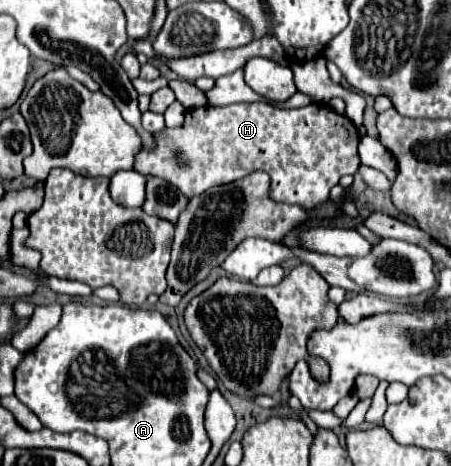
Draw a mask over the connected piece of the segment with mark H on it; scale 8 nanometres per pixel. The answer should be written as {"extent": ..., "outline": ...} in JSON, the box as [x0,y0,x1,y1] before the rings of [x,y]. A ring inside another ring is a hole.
{"extent":[134,102,360,208],"outline":[[[240,102],[228,106],[194,108],[186,112],[186,122],[182,128],[166,128],[166,132],[156,134],[156,142],[156,150],[148,152],[146,148],[142,148],[142,152],[138,152],[134,170],[140,174],[152,174],[170,180],[170,184],[178,186],[178,190],[188,198],[198,196],[212,186],[240,180],[252,170],[264,170],[270,174],[270,196],[276,202],[314,208],[328,198],[330,188],[338,184],[344,174],[356,174],[360,166],[360,136],[356,126],[346,116],[320,102],[312,102],[302,108],[278,108],[268,102]],[[176,158],[184,160],[186,164],[180,166]]]}

